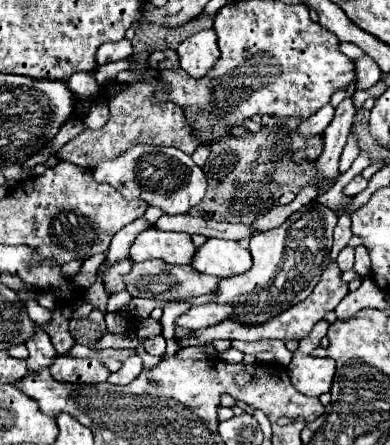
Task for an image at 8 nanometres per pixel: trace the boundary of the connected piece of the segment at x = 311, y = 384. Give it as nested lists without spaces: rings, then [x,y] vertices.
[[[293,352],[293,360],[287,366],[293,386],[305,396],[321,396],[331,390],[335,376],[335,360],[331,358],[313,358],[299,352]]]

